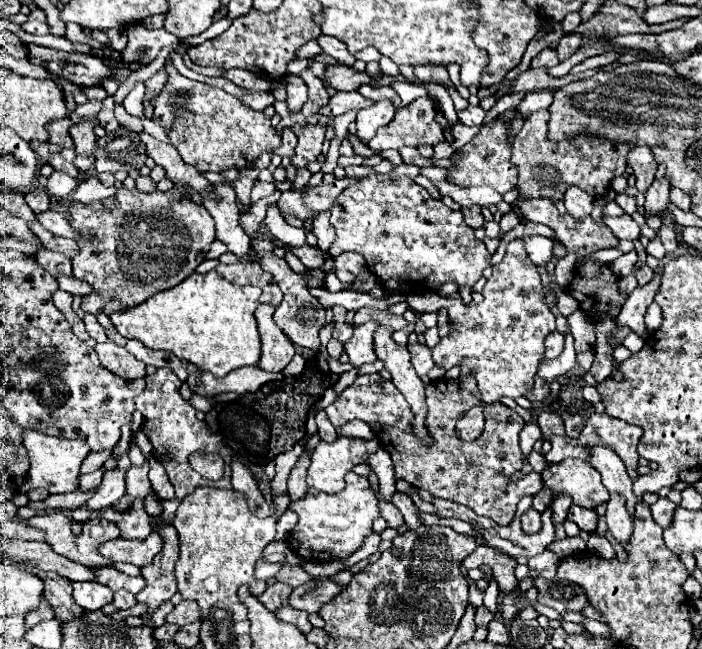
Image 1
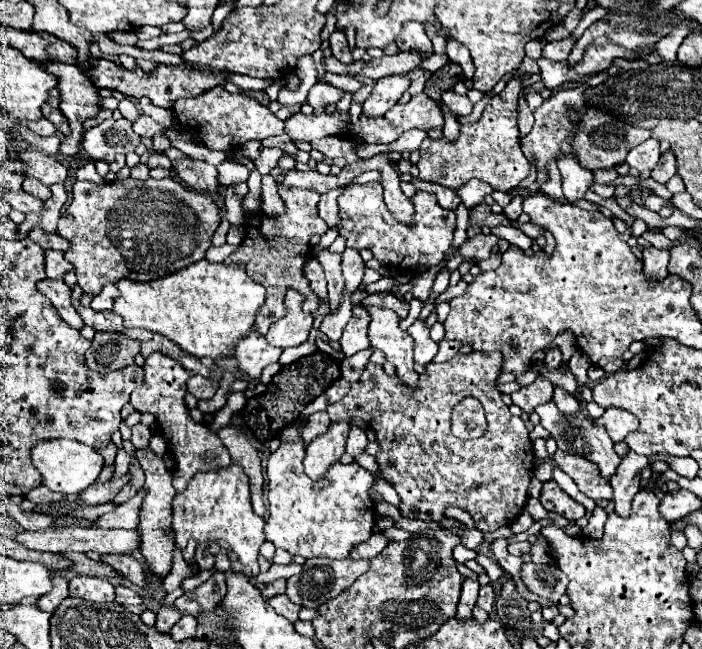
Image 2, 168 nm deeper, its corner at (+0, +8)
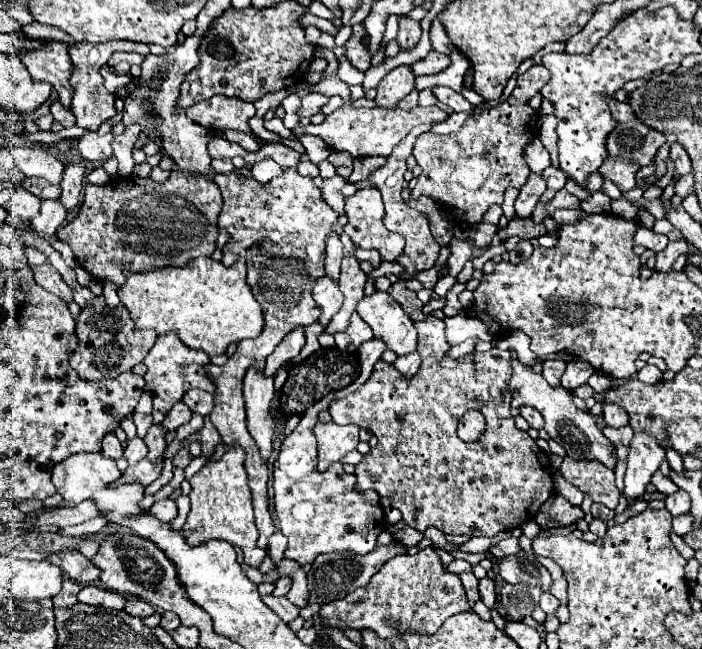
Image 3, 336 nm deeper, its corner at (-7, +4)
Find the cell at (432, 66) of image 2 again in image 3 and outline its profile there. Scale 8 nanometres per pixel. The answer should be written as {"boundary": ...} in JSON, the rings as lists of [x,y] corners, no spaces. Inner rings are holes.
{"boundary":[[[399,66],[391,70],[377,86],[375,102],[383,108],[395,108],[397,102],[413,90],[413,72],[411,66]]]}

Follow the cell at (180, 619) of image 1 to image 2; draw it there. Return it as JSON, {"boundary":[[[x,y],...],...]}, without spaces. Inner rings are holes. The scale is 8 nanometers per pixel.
{"boundary":[[[214,572],[214,578],[206,580],[204,584],[200,584],[196,590],[192,592],[184,592],[174,606],[182,612],[182,614],[202,614],[202,612],[212,612],[218,606],[218,600],[222,600],[220,596],[224,596],[226,592],[226,580],[222,572]]]}

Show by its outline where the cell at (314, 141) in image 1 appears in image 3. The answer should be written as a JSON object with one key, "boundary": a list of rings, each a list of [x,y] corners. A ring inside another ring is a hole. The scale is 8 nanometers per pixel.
{"boundary":[[[323,74],[319,82],[307,84],[311,92],[319,92],[325,96],[341,96],[345,100],[343,108],[337,108],[333,114],[327,116],[327,120],[319,126],[297,126],[293,132],[295,134],[315,134],[323,138],[333,150],[341,150],[351,154],[353,158],[363,158],[363,156],[389,156],[391,150],[409,134],[409,130],[417,124],[425,122],[445,122],[447,112],[441,110],[439,106],[429,106],[429,108],[413,108],[413,110],[399,110],[399,108],[353,108],[351,98],[349,98],[349,88],[345,82],[341,82],[335,74]]]}

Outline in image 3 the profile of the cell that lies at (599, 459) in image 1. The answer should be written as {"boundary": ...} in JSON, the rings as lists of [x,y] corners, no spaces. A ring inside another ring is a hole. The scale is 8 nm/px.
{"boundary":[[[511,350],[511,366],[513,366],[513,372],[511,372],[511,378],[507,380],[507,386],[513,396],[513,402],[511,402],[513,408],[531,406],[537,412],[541,412],[541,416],[545,418],[545,432],[567,450],[567,456],[579,458],[579,460],[597,460],[607,468],[615,468],[617,458],[611,454],[613,444],[603,436],[595,418],[573,404],[571,394],[563,386],[549,386],[541,374],[537,374],[533,368],[527,368],[519,362],[515,350]]]}

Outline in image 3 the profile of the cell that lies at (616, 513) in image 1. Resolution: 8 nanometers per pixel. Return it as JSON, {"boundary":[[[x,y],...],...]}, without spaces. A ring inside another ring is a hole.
{"boundary":[[[637,432],[629,444],[629,464],[625,474],[625,496],[629,506],[645,492],[653,472],[665,460],[665,448],[647,432]]]}

